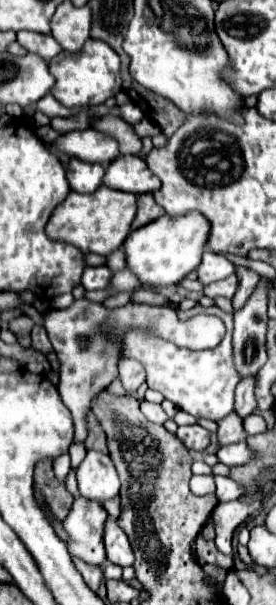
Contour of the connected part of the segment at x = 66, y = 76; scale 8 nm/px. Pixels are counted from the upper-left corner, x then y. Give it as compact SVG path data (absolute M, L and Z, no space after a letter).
M88 39L82 51L70 53L62 51L54 59L48 61L50 73L54 75L56 83L52 87L52 95L64 105L64 107L80 107L80 105L102 105L108 97L114 97L122 89L120 79L120 57L116 51L102 41Z

